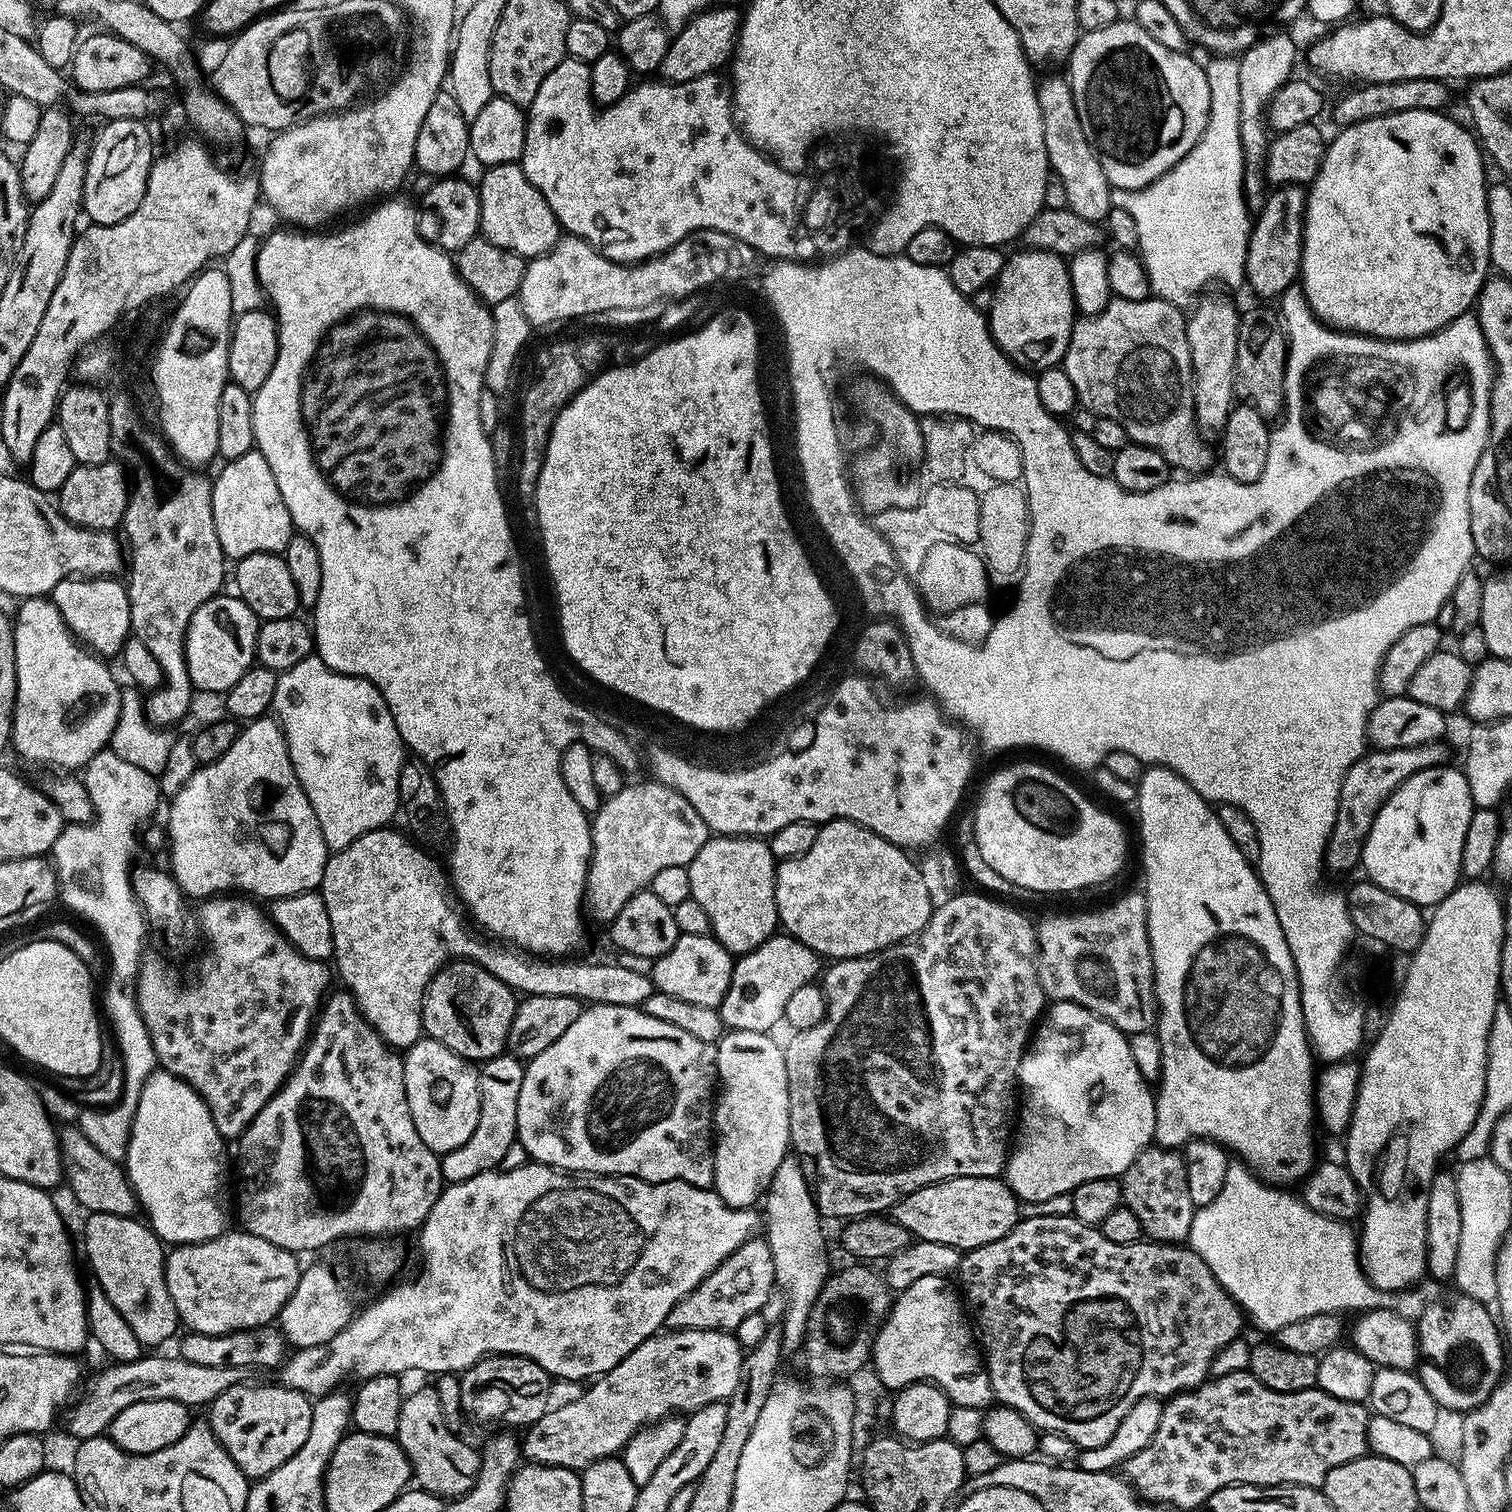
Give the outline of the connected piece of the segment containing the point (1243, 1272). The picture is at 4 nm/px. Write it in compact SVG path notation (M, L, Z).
M1243 1162L1229 1163L1226 1170L1225 1185L1222 1186L1222 1192L1218 1194L1218 1198L1209 1205L1202 1205L1197 1207L1194 1218L1190 1222L1190 1234L1187 1238L1187 1243L1190 1245L1192 1251L1198 1254L1198 1258L1202 1258L1202 1262L1206 1262L1206 1266L1210 1266L1210 1270L1214 1274L1214 1278L1218 1278L1218 1282L1224 1289L1231 1294L1233 1300L1240 1305L1241 1309L1246 1313L1247 1319L1252 1320L1261 1328L1262 1331L1268 1334L1275 1334L1282 1326L1286 1326L1289 1322L1299 1322L1301 1318L1314 1318L1314 1314L1330 1314L1335 1312L1337 1314L1345 1314L1344 1312L1355 1313L1357 1310L1371 1310L1374 1308L1391 1308L1392 1311L1401 1314L1419 1314L1430 1303L1430 1297L1423 1292L1423 1287L1416 1286L1411 1290L1402 1292L1382 1292L1374 1288L1368 1275L1365 1274L1364 1268L1360 1265L1360 1249L1358 1247L1358 1236L1355 1231L1351 1232L1349 1225L1343 1220L1335 1220L1326 1214L1318 1214L1314 1210L1310 1210L1310 1206L1306 1206L1304 1201L1300 1199L1299 1195L1290 1193L1280 1186L1273 1186L1265 1184L1247 1164Z

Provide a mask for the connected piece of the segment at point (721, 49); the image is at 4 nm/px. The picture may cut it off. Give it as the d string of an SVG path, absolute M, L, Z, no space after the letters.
M713 6L692 17L683 28L669 39L666 58L662 58L659 75L669 84L690 82L699 76L711 76L727 65L736 50L736 37L742 16L732 8Z

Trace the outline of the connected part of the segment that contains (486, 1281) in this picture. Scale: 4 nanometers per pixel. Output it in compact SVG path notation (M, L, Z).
M524 1162L521 1168L504 1171L483 1172L474 1178L466 1178L466 1182L448 1184L440 1193L438 1202L434 1202L434 1210L430 1210L418 1229L420 1248L424 1251L424 1265L420 1273L413 1280L401 1279L393 1283L387 1289L389 1292L378 1297L365 1312L357 1311L351 1322L338 1334L334 1334L330 1342L295 1349L278 1369L279 1383L309 1398L319 1398L337 1391L348 1375L357 1376L357 1381L363 1382L375 1376L400 1376L404 1372L459 1374L485 1356L525 1356L538 1362L538 1366L542 1366L542 1370L546 1370L557 1381L588 1382L614 1370L622 1358L629 1356L651 1336L657 1335L664 1328L666 1314L674 1310L678 1301L694 1291L708 1273L713 1272L730 1254L734 1254L734 1250L738 1250L738 1246L753 1239L757 1235L756 1227L762 1224L761 1217L757 1213L756 1217L752 1208L731 1208L715 1190L699 1188L681 1180L663 1180L653 1184L651 1180L639 1180L633 1176L569 1174L535 1162Z

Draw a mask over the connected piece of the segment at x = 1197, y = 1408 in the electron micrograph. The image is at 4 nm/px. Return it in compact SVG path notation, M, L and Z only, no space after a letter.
M1249 1371L1228 1373L1225 1376L1217 1376L1207 1382L1199 1384L1187 1392L1177 1392L1163 1405L1161 1420L1154 1436L1144 1449L1138 1450L1122 1465L1123 1479L1132 1485L1135 1495L1153 1504L1162 1504L1169 1509L1172 1508L1200 1508L1207 1505L1208 1499L1213 1496L1219 1488L1225 1488L1231 1484L1257 1484L1263 1488L1270 1488L1273 1484L1301 1484L1304 1488L1320 1488L1324 1483L1326 1474L1346 1462L1356 1460L1368 1452L1368 1418L1370 1412L1364 1404L1346 1402L1342 1398L1334 1398L1330 1394L1320 1391L1319 1388L1307 1388L1301 1392L1279 1392L1270 1390L1258 1378L1254 1378Z

